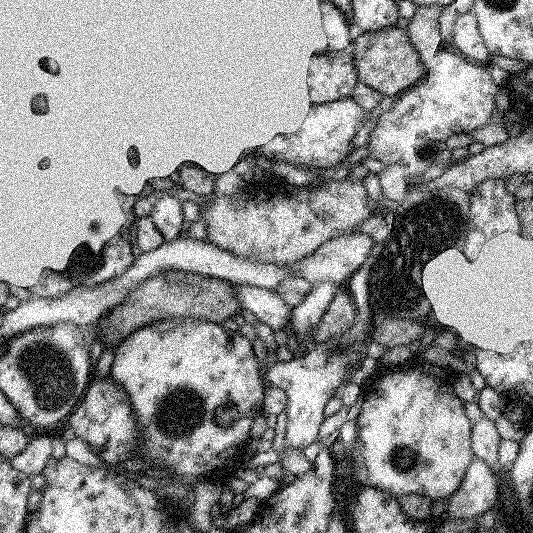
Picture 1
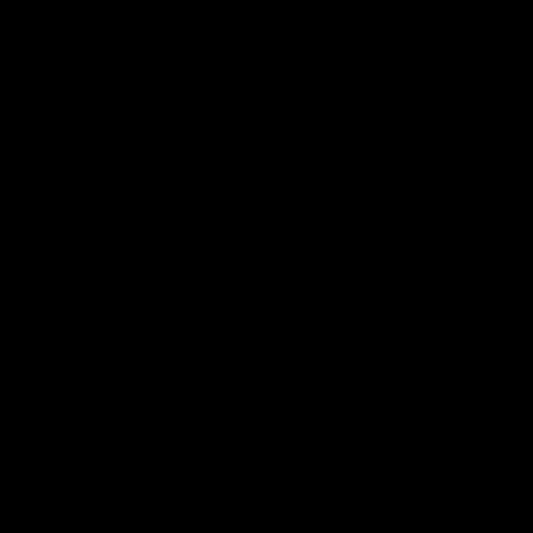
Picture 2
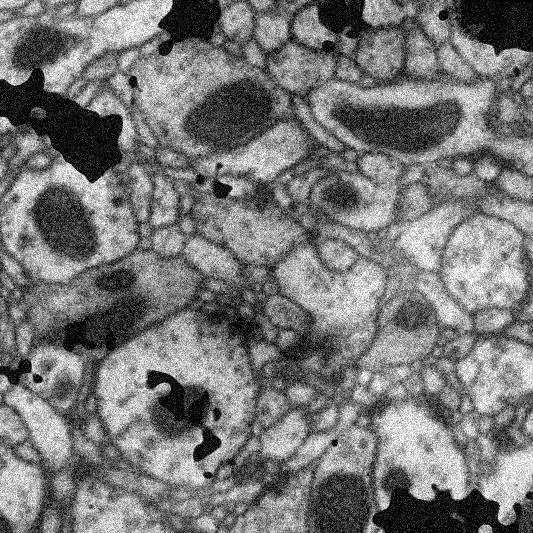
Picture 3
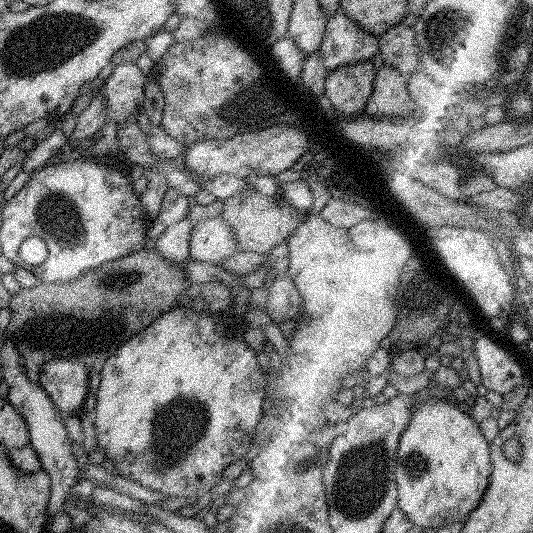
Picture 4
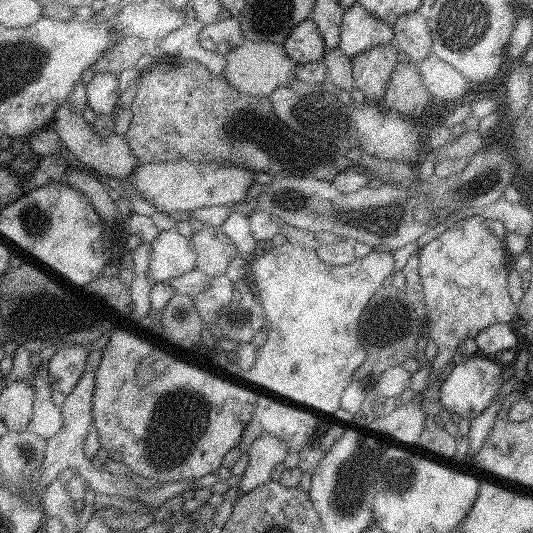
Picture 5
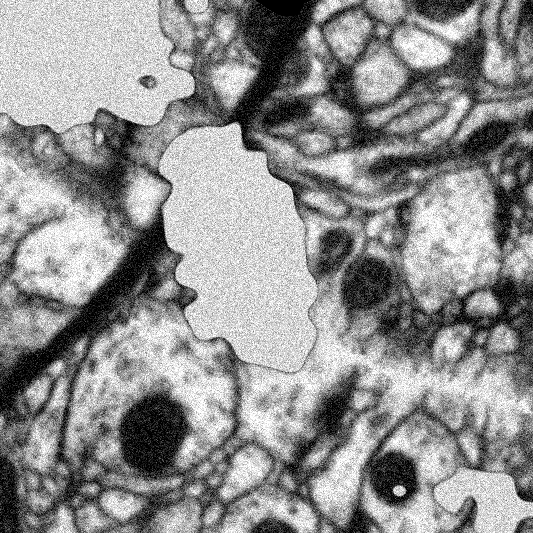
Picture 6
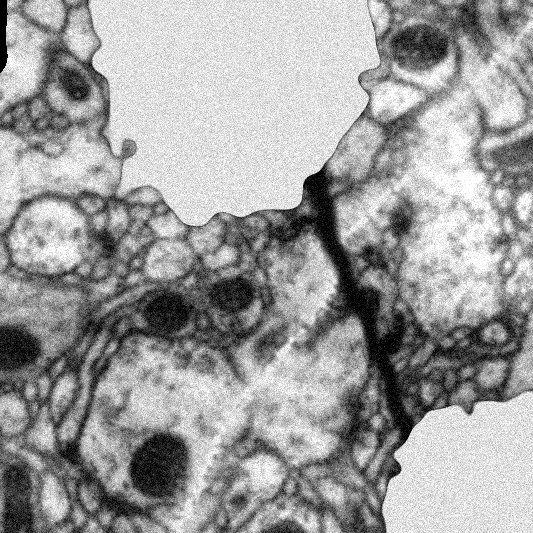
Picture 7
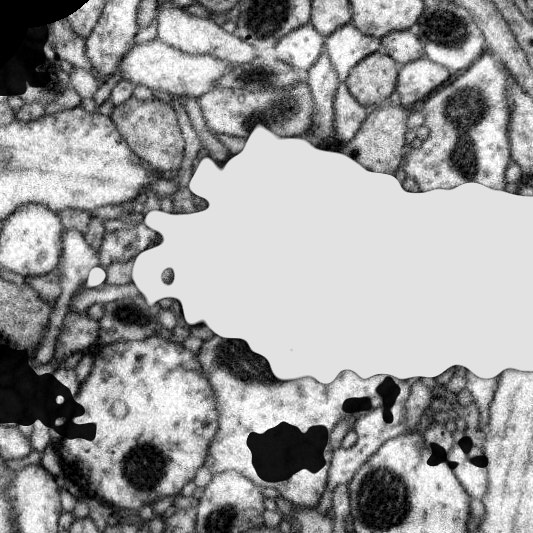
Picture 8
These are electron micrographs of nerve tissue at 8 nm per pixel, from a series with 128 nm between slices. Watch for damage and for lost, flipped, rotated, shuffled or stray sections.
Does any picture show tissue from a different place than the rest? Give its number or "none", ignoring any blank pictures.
none

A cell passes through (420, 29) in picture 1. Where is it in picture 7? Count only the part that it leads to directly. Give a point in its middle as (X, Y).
(357, 140)

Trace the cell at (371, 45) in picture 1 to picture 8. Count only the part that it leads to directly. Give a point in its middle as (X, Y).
(374, 80)

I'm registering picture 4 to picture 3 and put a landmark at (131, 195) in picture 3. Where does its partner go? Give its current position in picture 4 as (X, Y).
(145, 188)

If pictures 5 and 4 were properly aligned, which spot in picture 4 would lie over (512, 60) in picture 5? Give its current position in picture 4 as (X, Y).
(499, 60)

